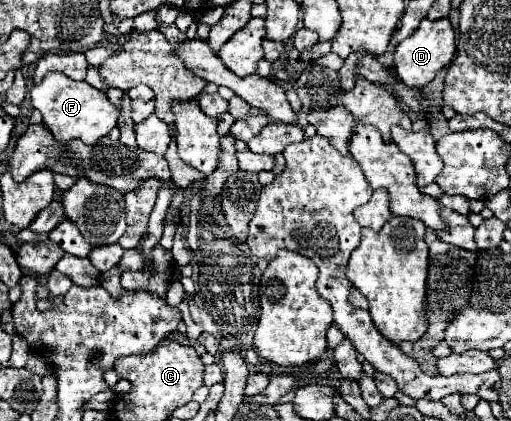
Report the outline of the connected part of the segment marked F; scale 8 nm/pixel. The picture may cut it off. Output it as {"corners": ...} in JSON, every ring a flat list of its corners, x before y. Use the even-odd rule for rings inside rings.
{"corners":[[47,74,41,84,31,88,31,104,43,114,45,126,57,138,57,142,69,142,79,138,85,144,95,144,117,126,117,108,109,98,87,82,75,82,65,74]]}

